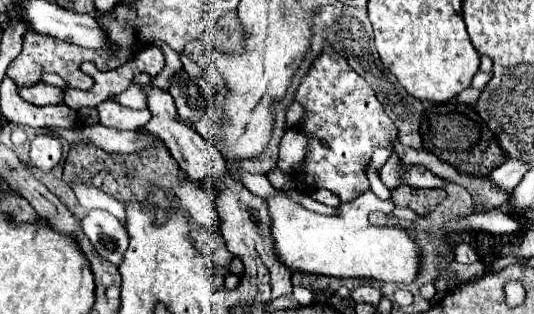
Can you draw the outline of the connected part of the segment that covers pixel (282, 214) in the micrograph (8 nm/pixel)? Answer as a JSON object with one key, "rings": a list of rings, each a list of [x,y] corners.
{"rings":[[[372,191],[354,201],[340,203],[336,215],[320,215],[290,201],[284,193],[268,197],[272,237],[280,261],[292,271],[320,273],[328,277],[362,277],[392,283],[412,283],[420,275],[420,247],[400,223],[372,225],[366,213],[366,199]]]}

